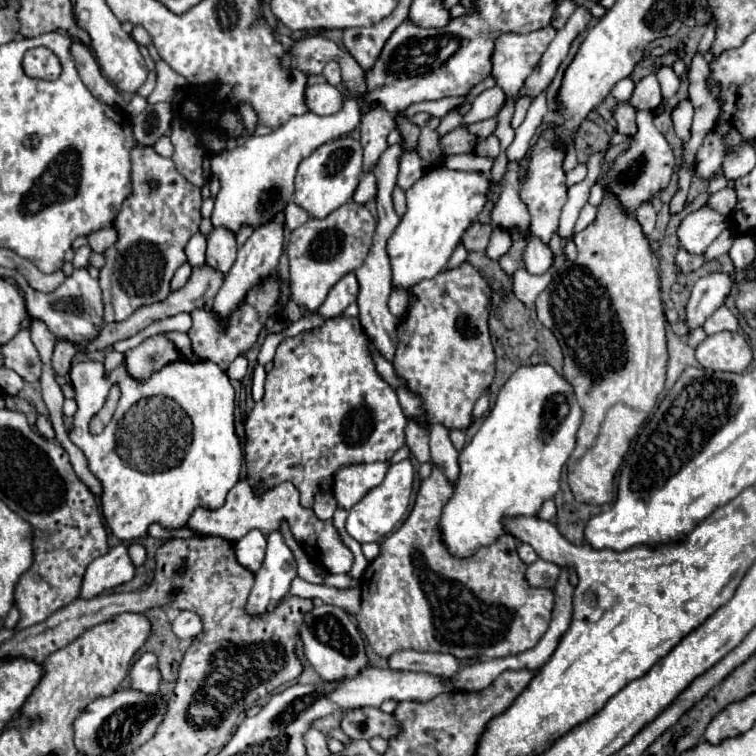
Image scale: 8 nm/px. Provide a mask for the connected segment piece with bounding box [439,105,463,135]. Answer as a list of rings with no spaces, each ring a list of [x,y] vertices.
[[[457,105],[455,109],[451,109],[443,119],[441,119],[441,125],[439,125],[439,135],[445,135],[445,133],[451,133],[453,129],[457,129],[459,125],[463,125],[463,115],[459,113],[459,107]]]

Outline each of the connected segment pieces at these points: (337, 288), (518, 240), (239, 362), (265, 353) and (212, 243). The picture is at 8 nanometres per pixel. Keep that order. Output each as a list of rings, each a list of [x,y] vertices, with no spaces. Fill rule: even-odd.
[[[347,273],[339,283],[333,285],[333,289],[329,291],[325,303],[319,307],[317,313],[325,319],[339,317],[351,303],[357,301],[357,293],[359,293],[357,277],[355,273]]]
[[[509,229],[509,233],[511,233],[511,249],[499,259],[499,267],[509,275],[509,277],[513,277],[513,273],[517,271],[517,269],[521,269],[521,267],[525,267],[525,263],[523,263],[523,251],[525,251],[525,247],[527,247],[527,241],[525,241],[525,237],[519,233],[519,229]]]
[[[239,355],[227,369],[229,379],[243,379],[243,375],[247,373],[247,359],[243,355]]]
[[[268,333],[263,344],[260,347],[257,361],[260,365],[266,365],[272,362],[276,353],[276,349],[285,339],[285,333]]]
[[[221,227],[217,231],[211,231],[207,237],[207,265],[227,275],[235,259],[237,259],[235,235],[229,235],[229,231]]]

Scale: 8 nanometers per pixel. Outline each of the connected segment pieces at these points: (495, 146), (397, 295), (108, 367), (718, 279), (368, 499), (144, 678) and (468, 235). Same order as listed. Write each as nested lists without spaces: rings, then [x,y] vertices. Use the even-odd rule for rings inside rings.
[[[491,135],[485,143],[479,143],[477,149],[475,149],[477,155],[481,157],[489,157],[489,159],[495,159],[499,155],[499,139],[495,135]]]
[[[391,291],[391,299],[389,299],[389,311],[395,317],[401,317],[407,309],[407,293],[405,291]]]
[[[109,351],[103,365],[105,365],[105,375],[109,375],[117,365],[123,363],[123,353],[117,353],[117,351]]]
[[[711,273],[701,277],[689,297],[687,303],[687,315],[685,315],[685,325],[687,325],[687,335],[701,327],[705,319],[725,303],[725,297],[733,291],[733,277],[729,273]]]
[[[403,459],[399,463],[391,463],[383,483],[373,487],[371,491],[367,491],[365,497],[351,507],[349,517],[347,517],[347,525],[345,525],[347,533],[353,539],[357,539],[359,543],[381,541],[403,519],[403,515],[407,511],[407,505],[409,505],[411,489],[413,489],[413,465],[411,465],[411,461]]]
[[[155,653],[141,655],[131,667],[131,689],[137,689],[147,695],[157,695],[159,683],[161,675],[157,669],[157,655]]]
[[[473,221],[469,229],[463,233],[461,243],[467,251],[485,251],[491,235],[491,225],[481,225],[479,221]]]

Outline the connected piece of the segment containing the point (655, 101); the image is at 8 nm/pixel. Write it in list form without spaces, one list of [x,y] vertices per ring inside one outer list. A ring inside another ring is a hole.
[[[647,75],[635,85],[635,91],[633,91],[633,97],[631,97],[631,105],[635,109],[653,111],[661,103],[661,99],[663,97],[661,97],[661,91],[659,91],[657,77],[655,75]]]

